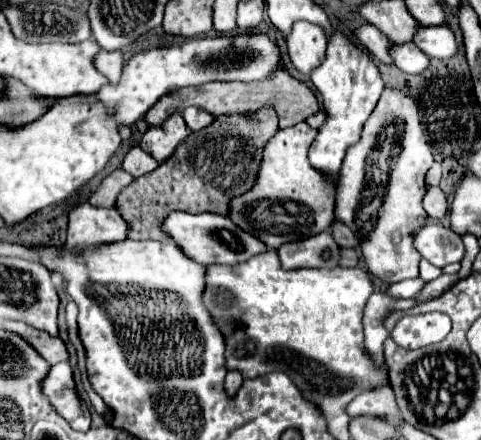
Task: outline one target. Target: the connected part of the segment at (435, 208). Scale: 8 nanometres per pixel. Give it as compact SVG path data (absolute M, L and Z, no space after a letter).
M429 187L427 189L427 195L423 199L423 207L425 207L427 215L433 221L441 221L447 215L447 211L449 211L447 199L445 199L445 195L443 195L443 191L439 187Z

